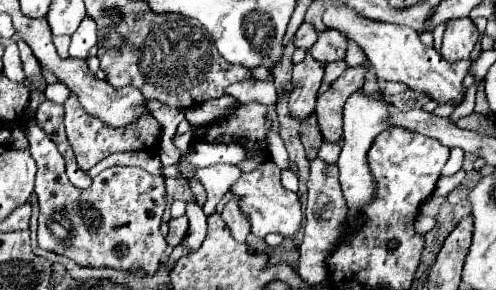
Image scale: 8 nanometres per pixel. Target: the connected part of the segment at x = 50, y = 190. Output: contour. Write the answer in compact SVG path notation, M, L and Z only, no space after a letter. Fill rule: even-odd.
M29 118L29 150L33 160L37 162L37 180L35 192L39 198L39 246L45 250L53 250L57 254L65 254L79 264L85 266L115 266L121 270L143 268L147 274L153 274L159 268L161 254L165 250L165 238L159 232L161 216L165 210L165 180L159 176L151 176L147 170L129 168L129 166L113 166L95 176L91 188L81 190L73 186L65 174L65 160L57 150L55 142L45 136L45 130L37 126L37 118ZM81 200L85 200L85 220L81 216Z

